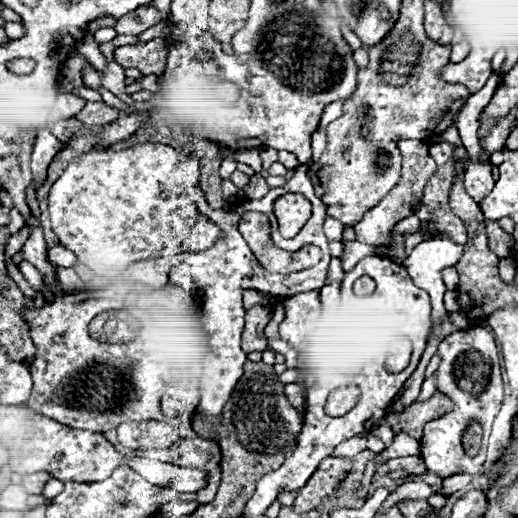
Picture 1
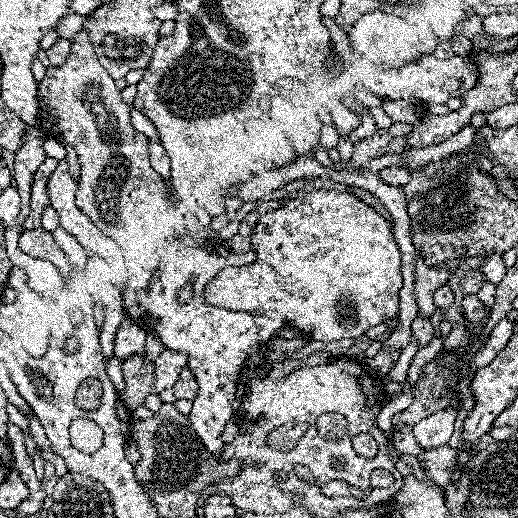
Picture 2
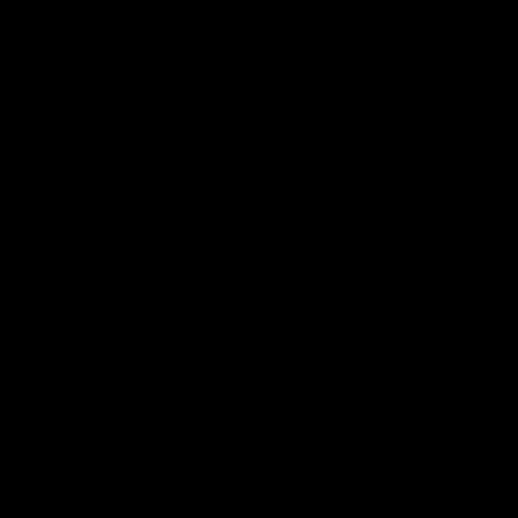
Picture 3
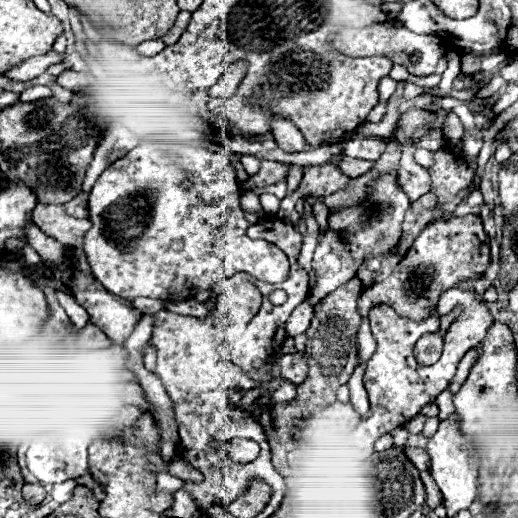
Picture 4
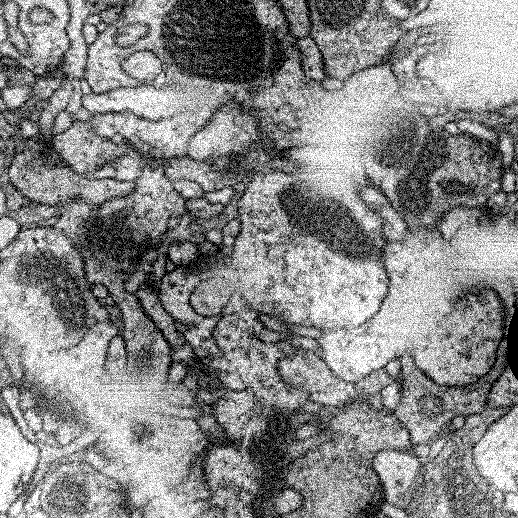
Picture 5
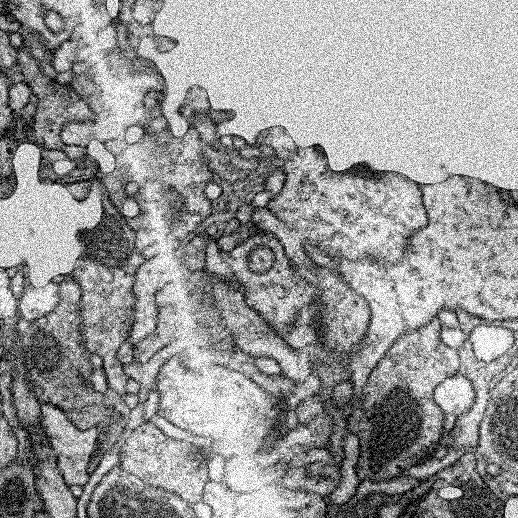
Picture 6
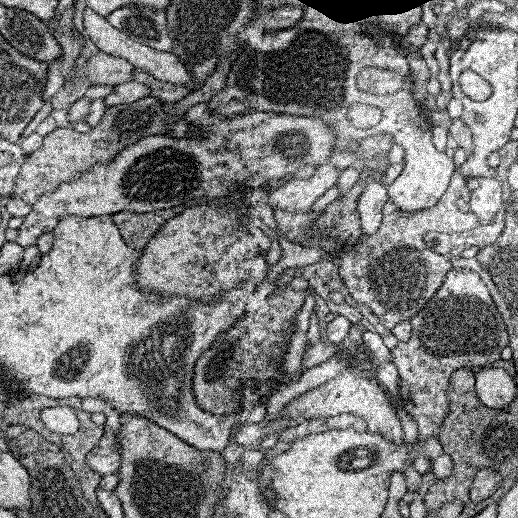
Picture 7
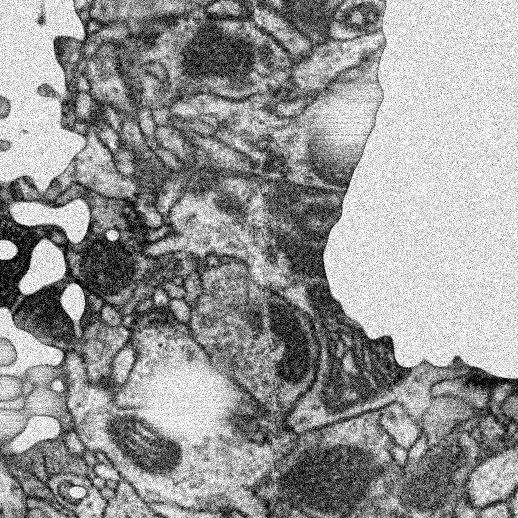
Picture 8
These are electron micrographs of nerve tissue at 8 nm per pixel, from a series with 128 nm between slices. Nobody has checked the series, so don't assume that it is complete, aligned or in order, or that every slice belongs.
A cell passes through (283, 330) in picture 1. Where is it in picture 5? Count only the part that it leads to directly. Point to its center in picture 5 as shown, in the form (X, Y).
(39, 277)

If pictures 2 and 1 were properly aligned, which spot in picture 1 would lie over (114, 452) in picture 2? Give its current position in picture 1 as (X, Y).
(314, 412)

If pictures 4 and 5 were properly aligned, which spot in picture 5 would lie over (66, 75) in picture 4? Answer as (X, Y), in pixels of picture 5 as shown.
(421, 113)

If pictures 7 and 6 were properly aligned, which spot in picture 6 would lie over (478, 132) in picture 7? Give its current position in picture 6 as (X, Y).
(61, 42)

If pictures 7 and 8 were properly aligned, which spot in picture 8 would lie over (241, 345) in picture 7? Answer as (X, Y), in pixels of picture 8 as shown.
(276, 327)

